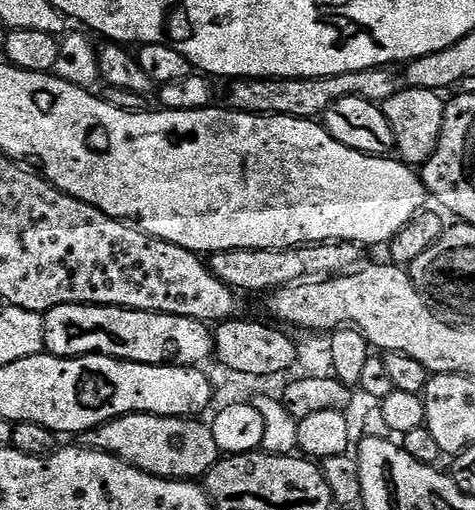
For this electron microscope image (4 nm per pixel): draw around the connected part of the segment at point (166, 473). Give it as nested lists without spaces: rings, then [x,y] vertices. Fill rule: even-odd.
[[[120,415],[84,432],[84,446],[127,461],[143,473],[164,479],[197,481],[217,464],[219,452],[212,426],[197,417],[179,415]]]

